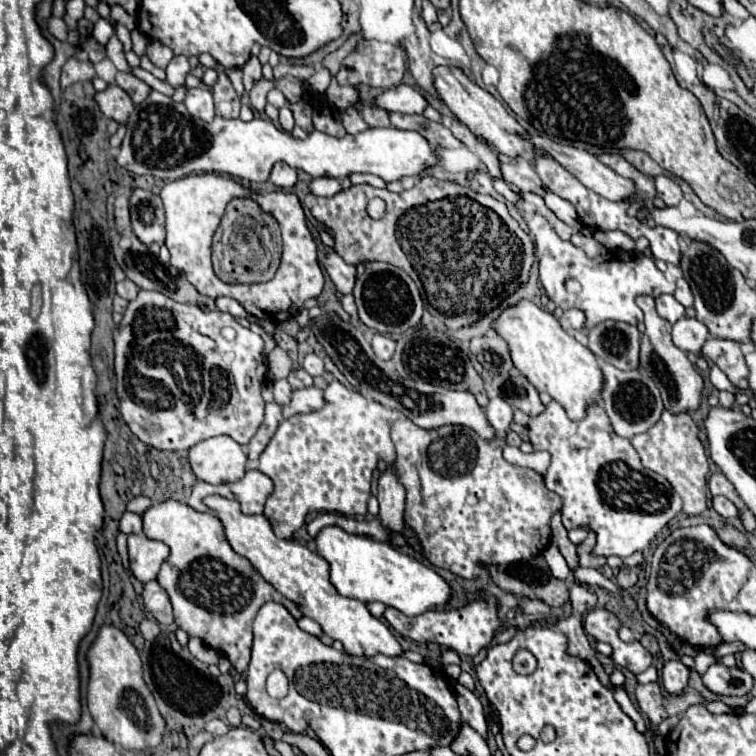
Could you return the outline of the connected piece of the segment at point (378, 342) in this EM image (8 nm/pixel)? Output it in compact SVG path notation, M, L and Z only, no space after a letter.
M376 334L374 340L372 340L372 348L376 352L376 356L380 356L382 360L390 360L392 354L394 354L394 346L396 342L384 334Z

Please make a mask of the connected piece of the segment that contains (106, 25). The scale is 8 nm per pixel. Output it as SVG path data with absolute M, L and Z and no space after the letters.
M100 18L96 24L94 24L94 32L92 36L100 42L100 44L106 44L109 39L115 35L115 28L111 25L107 19Z

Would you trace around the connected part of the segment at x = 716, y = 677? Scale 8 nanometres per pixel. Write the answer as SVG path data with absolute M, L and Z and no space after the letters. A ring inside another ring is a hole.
M712 664L702 676L704 686L722 696L744 696L750 692L754 678L742 668L728 668L724 664Z

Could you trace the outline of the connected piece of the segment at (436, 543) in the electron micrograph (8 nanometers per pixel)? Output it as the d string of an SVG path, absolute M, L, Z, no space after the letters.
M400 418L392 424L392 442L396 446L398 474L406 486L406 492L408 492L406 494L406 524L418 534L422 546L424 546L424 552L434 566L446 568L446 570L462 576L462 578L476 578L484 572L478 566L480 562L484 562L484 564L512 564L512 562L520 562L520 560L532 560L546 550L546 546L550 544L550 518L554 516L554 512L558 512L562 508L562 500L556 492L552 492L544 486L542 474L538 474L532 468L512 466L502 458L504 444L502 444L500 436L494 436L492 440L482 440L474 430L470 430L466 426L442 426L438 430L424 430L420 426L416 426L414 422L408 422L408 418Z

